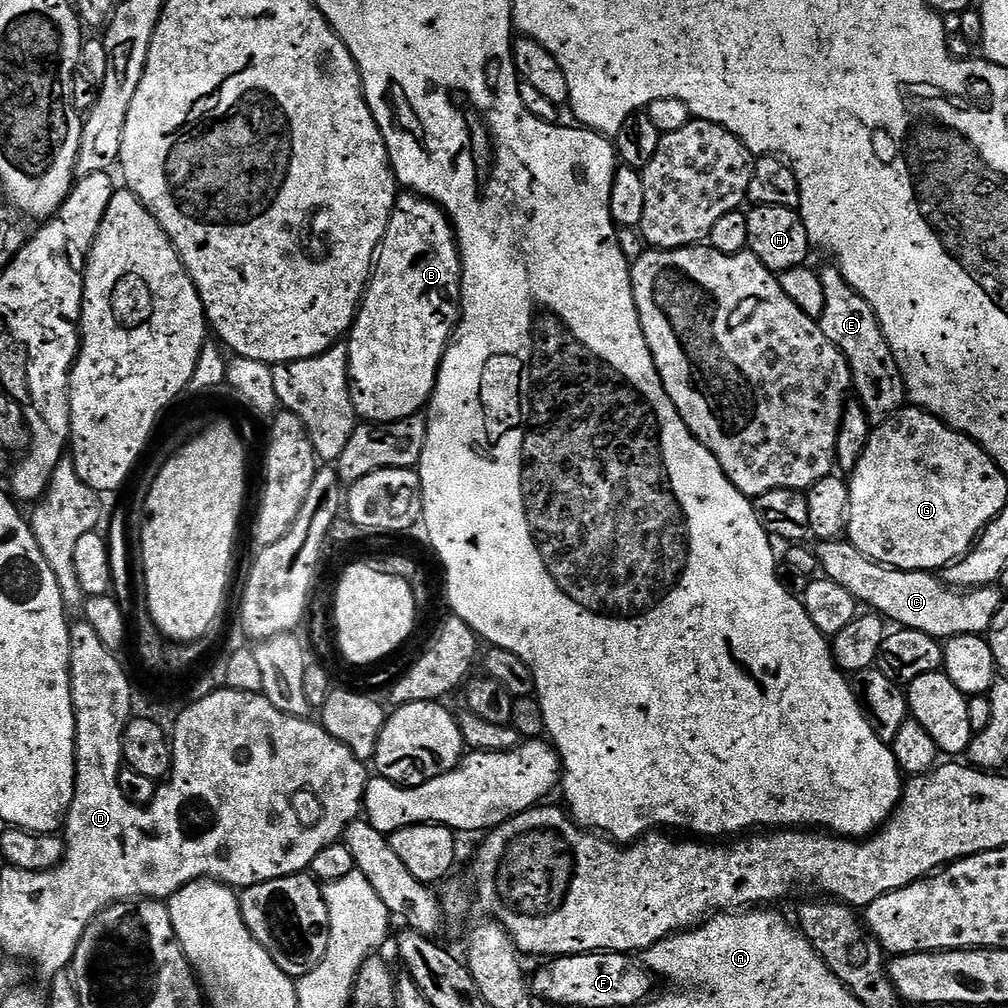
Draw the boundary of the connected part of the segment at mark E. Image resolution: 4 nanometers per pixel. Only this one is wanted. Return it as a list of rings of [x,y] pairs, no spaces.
[[[835,266],[819,269],[822,290],[826,290],[826,306],[819,318],[822,334],[830,338],[848,363],[852,372],[852,386],[855,399],[863,406],[873,421],[880,422],[899,412],[906,404],[904,380],[892,357],[890,346],[880,328],[874,310],[842,278]]]

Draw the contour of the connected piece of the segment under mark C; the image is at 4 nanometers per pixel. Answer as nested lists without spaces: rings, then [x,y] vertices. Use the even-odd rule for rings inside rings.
[[[847,538],[819,541],[814,551],[820,572],[827,579],[838,582],[838,586],[842,586],[842,590],[849,592],[861,605],[869,604],[873,613],[883,616],[885,621],[892,623],[893,620],[896,623],[893,625],[930,634],[941,642],[946,642],[951,636],[987,633],[1002,603],[999,587],[953,588],[931,572],[911,572],[880,564],[862,554],[862,550]]]

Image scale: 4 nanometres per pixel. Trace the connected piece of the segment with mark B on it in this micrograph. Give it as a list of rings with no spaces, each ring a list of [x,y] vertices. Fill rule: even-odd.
[[[415,192],[397,195],[386,234],[382,238],[368,287],[346,337],[348,345],[348,389],[361,421],[385,424],[408,420],[425,407],[436,388],[436,375],[448,342],[460,319],[460,250],[452,222],[440,205]]]

